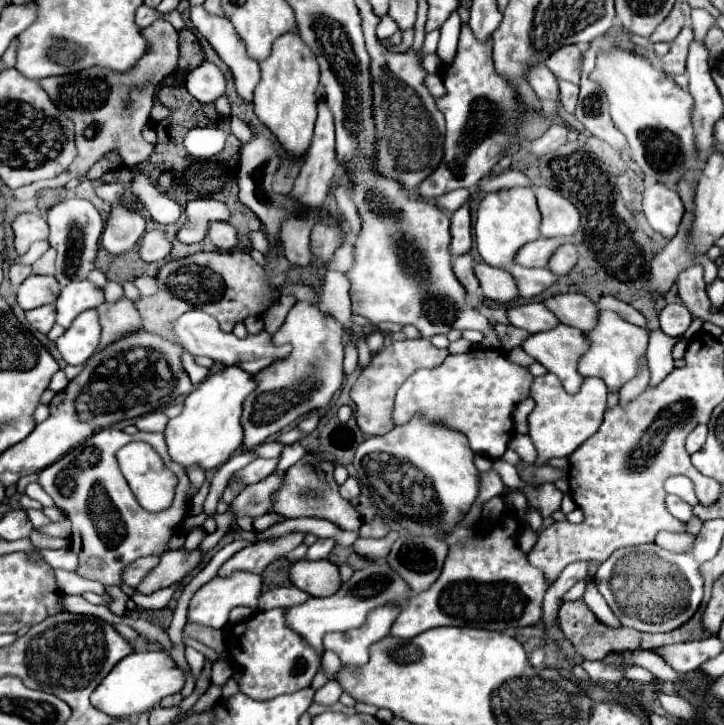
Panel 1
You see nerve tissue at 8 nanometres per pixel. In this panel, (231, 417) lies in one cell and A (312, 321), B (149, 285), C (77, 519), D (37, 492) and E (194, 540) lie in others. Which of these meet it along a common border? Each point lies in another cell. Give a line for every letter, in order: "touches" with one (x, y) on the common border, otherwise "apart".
A: touches (242, 410)
B: apart
C: touches (169, 453)
D: apart
E: apart

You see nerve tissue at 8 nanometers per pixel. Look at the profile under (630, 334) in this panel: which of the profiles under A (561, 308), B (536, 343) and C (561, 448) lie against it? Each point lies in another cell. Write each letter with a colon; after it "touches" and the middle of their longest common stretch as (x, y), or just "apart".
A: touches (595, 324)
B: touches (581, 355)
C: touches (599, 378)

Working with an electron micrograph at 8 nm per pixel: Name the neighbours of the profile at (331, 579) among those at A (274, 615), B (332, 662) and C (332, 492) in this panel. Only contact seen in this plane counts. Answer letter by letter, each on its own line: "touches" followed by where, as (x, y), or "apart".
A: apart
B: apart
C: apart

